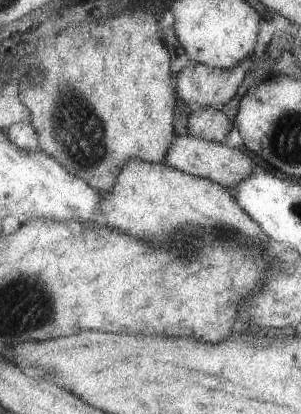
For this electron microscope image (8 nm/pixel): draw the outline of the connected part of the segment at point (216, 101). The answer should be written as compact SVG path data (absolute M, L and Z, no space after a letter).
M247 59L245 63L241 63L239 67L235 69L213 69L209 65L199 65L199 63L193 63L185 69L181 69L181 73L175 77L175 93L177 93L177 101L179 101L179 107L185 107L185 109L197 109L197 107L213 107L213 109L223 109L227 107L233 97L237 95L239 87L243 85L243 81L247 79L249 75L249 67L251 67L251 61Z

